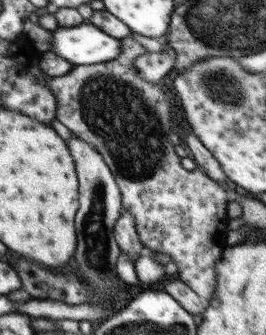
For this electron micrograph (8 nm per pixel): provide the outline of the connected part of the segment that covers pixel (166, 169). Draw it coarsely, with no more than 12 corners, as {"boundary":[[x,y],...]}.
{"boundary":[[131,36],[46,85],[115,176],[142,244],[205,303],[226,190],[168,140],[163,80]]}

